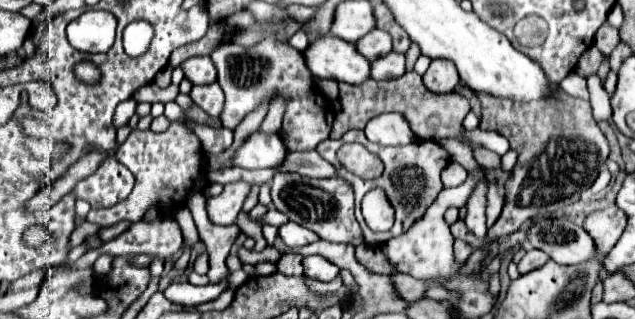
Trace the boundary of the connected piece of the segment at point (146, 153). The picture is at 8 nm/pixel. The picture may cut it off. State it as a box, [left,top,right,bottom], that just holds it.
[86,124,204,228]

